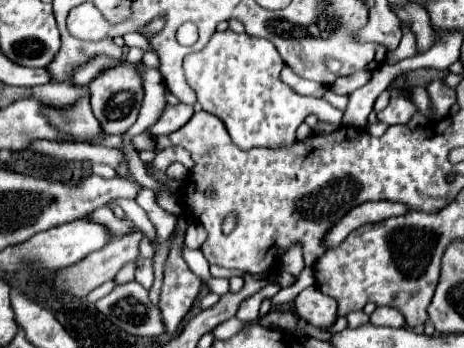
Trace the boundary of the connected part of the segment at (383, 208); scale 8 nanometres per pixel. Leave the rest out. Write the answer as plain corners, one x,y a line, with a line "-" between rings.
377,201
377,203
363,203
353,207
329,233
327,233
327,247
339,245
351,231
365,223
377,223
385,221
393,215
403,215
407,211
405,205
401,203
391,203
391,201

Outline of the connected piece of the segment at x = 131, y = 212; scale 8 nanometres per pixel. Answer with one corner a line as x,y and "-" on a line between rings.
115,199
115,201
109,201
109,207
113,207
113,205
121,207
121,209
127,213
127,217
135,223
135,227
137,227
139,231
143,231
143,233
149,237
149,241
153,241
153,237
155,237
155,227
151,227
151,221
147,219
145,211
143,211
135,201
131,201
131,199

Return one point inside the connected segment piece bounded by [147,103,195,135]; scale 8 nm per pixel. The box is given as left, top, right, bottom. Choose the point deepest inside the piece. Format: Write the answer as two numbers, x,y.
174,116

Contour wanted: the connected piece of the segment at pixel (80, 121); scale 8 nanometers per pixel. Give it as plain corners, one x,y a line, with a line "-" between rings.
83,95
75,105
63,109
55,109
51,105
41,105
41,109
47,121
55,125
55,129
63,129
63,133
71,133
71,137
75,137
75,141
79,143
103,139
103,129
91,111
87,95

